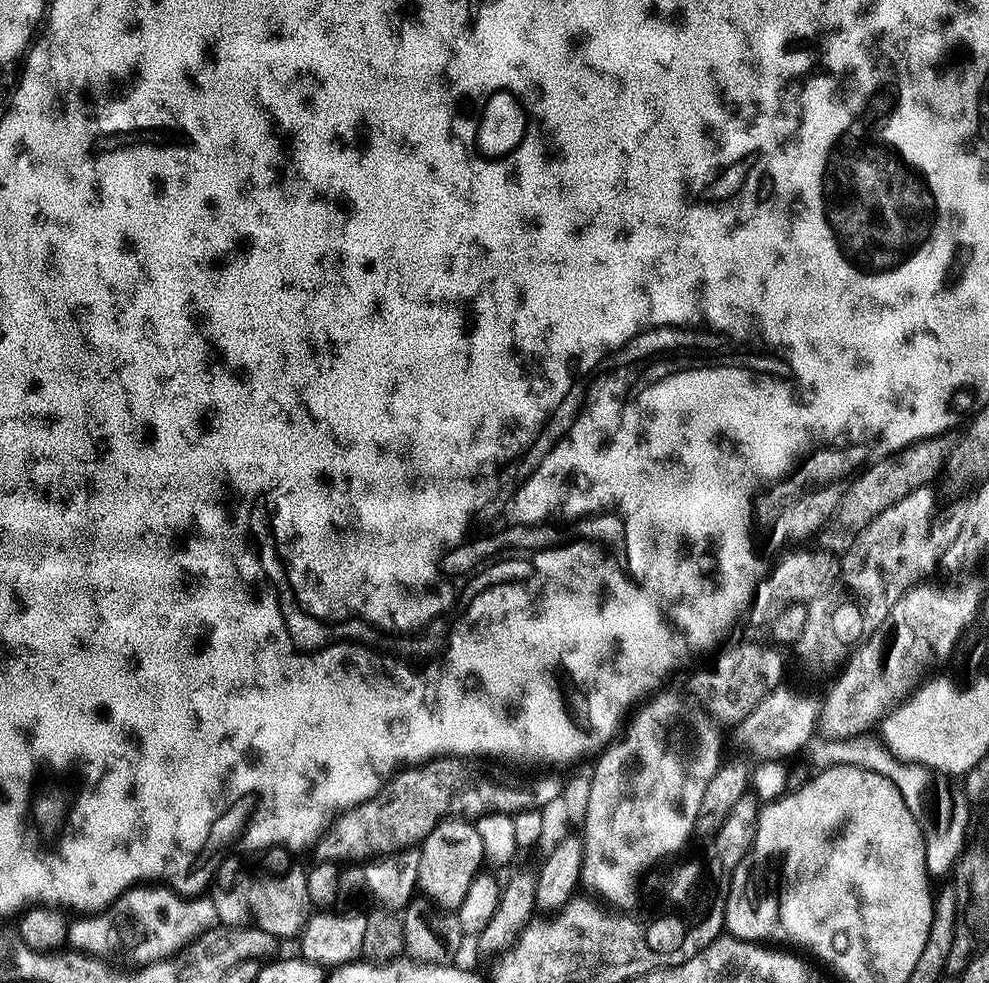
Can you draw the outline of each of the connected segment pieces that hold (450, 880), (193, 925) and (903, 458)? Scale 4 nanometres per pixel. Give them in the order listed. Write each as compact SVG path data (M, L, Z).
M445 817L437 823L419 847L419 891L442 910L459 909L466 891L470 888L470 882L483 869L486 860L475 823L454 817Z
M137 886L123 892L103 912L73 920L67 925L66 940L75 951L124 966L143 966L175 957L218 924L211 899L180 896L167 886Z
M952 434L927 436L894 454L873 460L847 485L849 488L845 492L843 489L835 509L837 522L849 534L855 534L862 531L874 518L878 518L878 514L882 514L886 506L894 506L894 502L906 498L906 494L914 490L929 487L933 483L931 480L947 469L950 454L956 449L956 442L957 437Z

